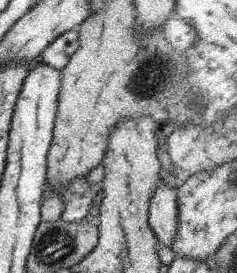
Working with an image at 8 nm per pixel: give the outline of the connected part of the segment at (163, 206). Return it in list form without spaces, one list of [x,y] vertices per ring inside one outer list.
[[[159,180],[147,208],[147,223],[157,238],[169,248],[177,227],[177,193]]]

